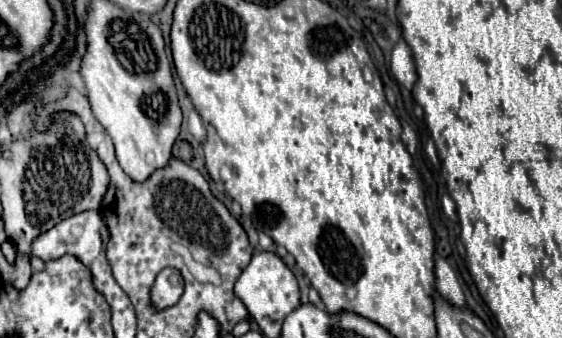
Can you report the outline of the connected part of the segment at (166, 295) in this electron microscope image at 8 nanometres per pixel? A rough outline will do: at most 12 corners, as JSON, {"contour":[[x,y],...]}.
{"contour":[[178,269],[158,273],[150,303],[156,309],[176,305],[184,293]]}

